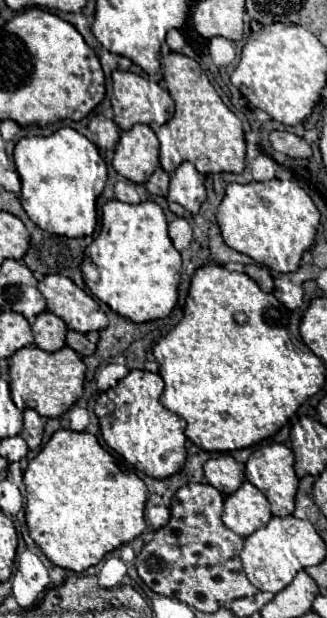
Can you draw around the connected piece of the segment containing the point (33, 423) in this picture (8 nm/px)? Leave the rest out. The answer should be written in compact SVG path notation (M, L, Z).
M26 409L26 411L24 411L24 429L22 429L20 435L24 437L24 441L28 443L28 447L30 447L32 451L40 447L40 443L42 443L42 433L44 433L44 421L42 421L42 417L40 417L36 411Z

